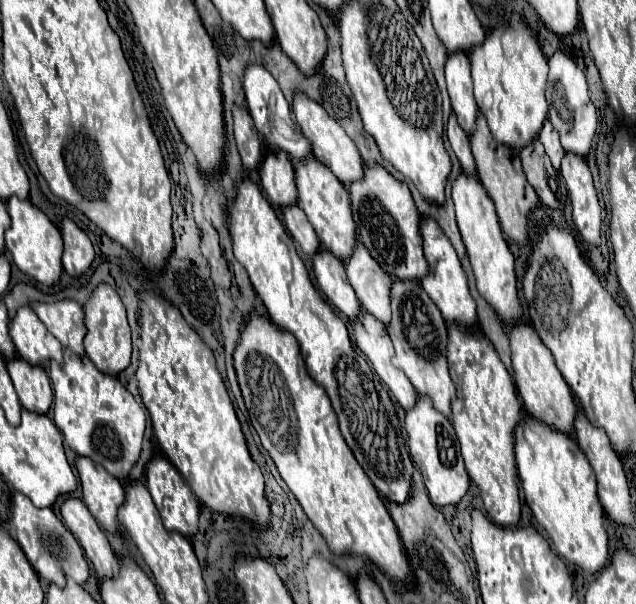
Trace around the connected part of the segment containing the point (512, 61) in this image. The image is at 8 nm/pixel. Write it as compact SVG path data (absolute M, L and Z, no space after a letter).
M515 16L507 28L493 32L481 46L473 48L469 60L475 102L487 118L493 138L509 148L525 148L531 144L547 118L547 58L539 50L527 24Z

